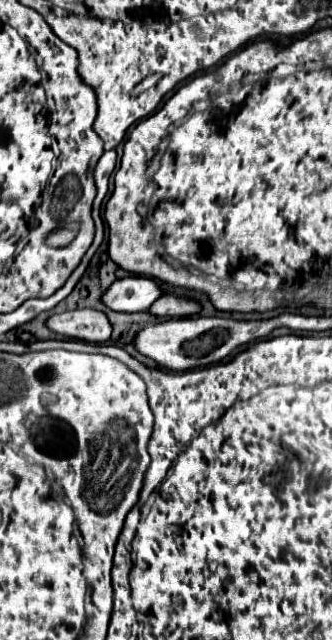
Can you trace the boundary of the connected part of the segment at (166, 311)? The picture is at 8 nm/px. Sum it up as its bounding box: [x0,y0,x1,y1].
[148,295,200,317]

